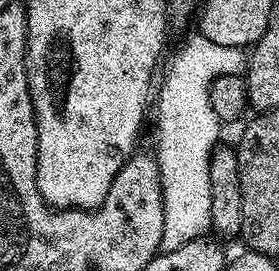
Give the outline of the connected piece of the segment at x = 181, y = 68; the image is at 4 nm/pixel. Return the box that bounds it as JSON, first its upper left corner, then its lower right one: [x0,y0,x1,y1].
[156,34,248,252]

